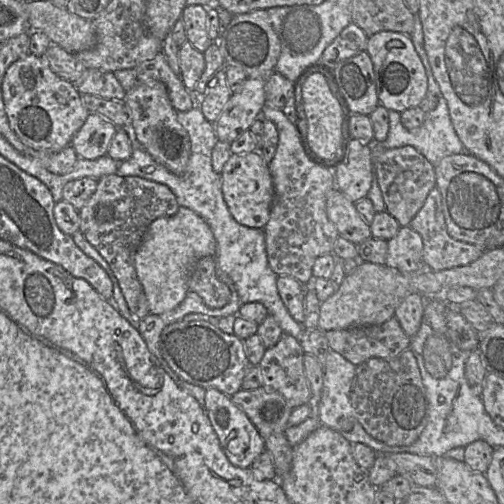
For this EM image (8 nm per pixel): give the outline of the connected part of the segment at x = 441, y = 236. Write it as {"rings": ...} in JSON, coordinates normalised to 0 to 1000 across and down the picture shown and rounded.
{"rings":[[[865,371],[853,379],[841,407],[815,437],[812,450],[833,464],[839,478],[839,526],[859,538],[933,524],[958,502],[946,488],[905,476],[891,466],[877,415],[875,383]]]}

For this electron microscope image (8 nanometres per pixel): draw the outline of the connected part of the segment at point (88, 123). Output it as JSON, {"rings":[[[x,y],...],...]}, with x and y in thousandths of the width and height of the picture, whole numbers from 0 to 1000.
{"rings":[[[179,222],[165,250],[145,270],[139,290],[155,312],[190,315],[214,306],[234,252],[192,224]]]}

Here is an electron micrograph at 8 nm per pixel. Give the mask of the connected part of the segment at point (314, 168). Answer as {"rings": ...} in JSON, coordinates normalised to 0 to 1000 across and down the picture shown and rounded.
{"rings":[[[526,204],[520,228],[546,246],[554,266],[546,308],[532,323],[546,375],[536,433],[522,452],[532,522],[552,548],[575,548],[601,565],[617,565],[627,514],[661,504],[663,484],[673,470],[647,421],[649,387],[669,375],[663,343],[617,319],[593,252],[575,240],[560,216]]]}

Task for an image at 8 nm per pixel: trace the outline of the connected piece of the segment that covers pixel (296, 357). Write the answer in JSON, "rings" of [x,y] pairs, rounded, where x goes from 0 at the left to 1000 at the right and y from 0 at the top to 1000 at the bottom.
{"rings":[[[562,661],[548,685],[528,692],[512,724],[520,766],[558,782],[577,812],[611,802],[617,790],[603,704],[591,673]]]}

